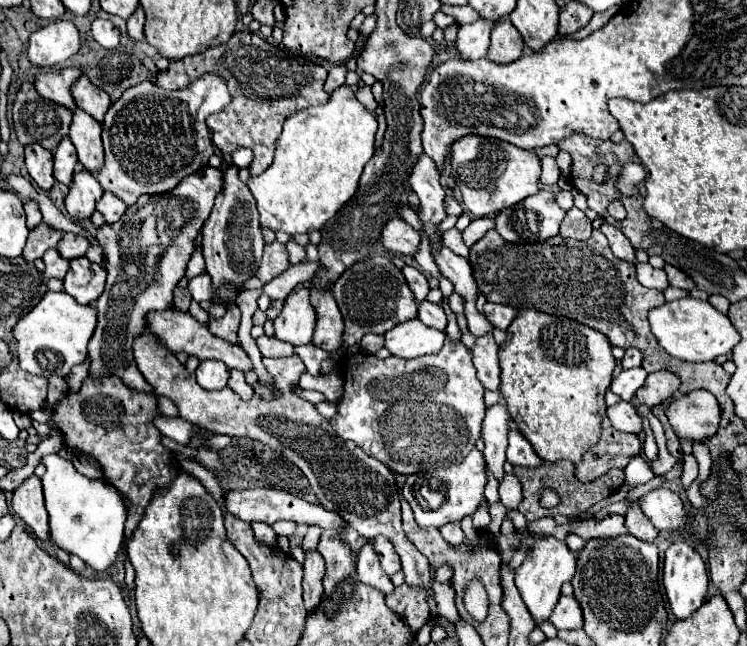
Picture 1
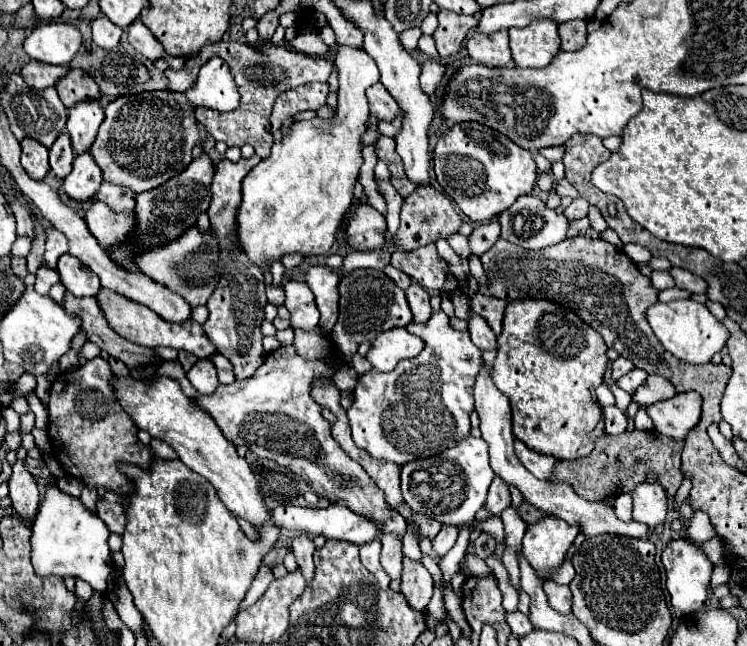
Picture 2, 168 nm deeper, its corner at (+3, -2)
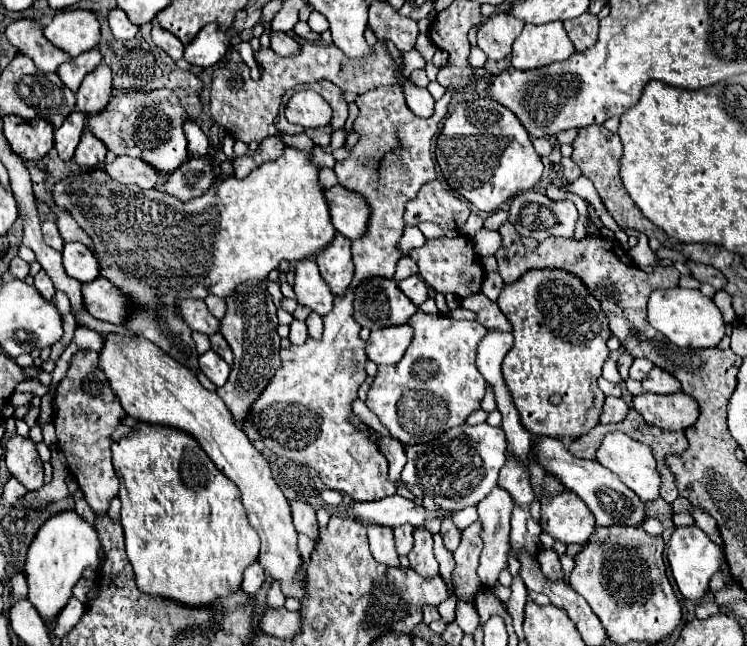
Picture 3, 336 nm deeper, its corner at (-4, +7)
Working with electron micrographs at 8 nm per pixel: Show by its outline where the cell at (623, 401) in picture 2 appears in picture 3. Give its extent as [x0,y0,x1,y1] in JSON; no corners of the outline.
[603,359,623,383]

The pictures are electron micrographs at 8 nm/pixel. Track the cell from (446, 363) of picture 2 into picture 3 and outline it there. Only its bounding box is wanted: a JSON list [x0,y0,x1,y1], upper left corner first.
[365,311,487,447]

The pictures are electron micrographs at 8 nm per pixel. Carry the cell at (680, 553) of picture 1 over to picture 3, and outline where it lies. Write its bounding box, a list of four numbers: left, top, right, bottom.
[667,525,725,601]

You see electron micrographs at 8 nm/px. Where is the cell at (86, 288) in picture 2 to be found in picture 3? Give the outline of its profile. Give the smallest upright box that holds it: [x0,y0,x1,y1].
[63,243,99,283]

